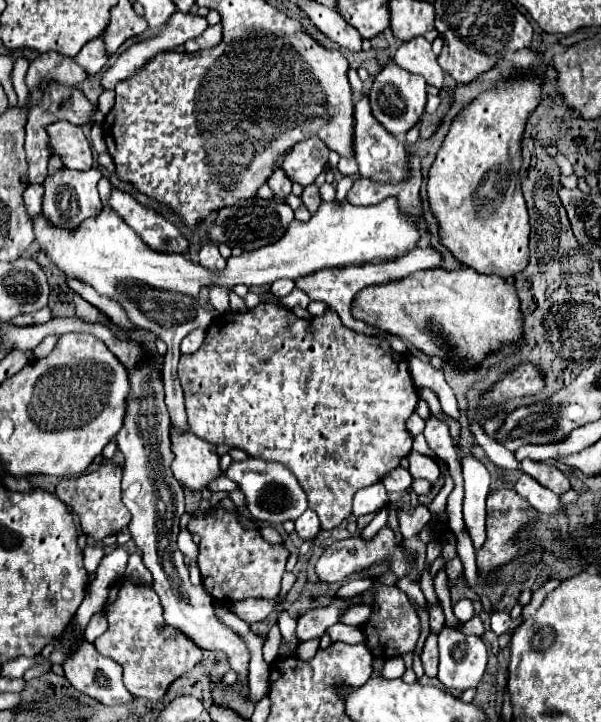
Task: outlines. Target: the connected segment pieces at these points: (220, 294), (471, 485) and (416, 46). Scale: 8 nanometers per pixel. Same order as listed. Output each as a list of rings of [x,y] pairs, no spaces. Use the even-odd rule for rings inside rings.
[[[211,287],[209,289],[209,301],[219,313],[229,311],[229,297],[227,297],[229,291],[231,289],[223,289],[223,287]]]
[[[461,445],[457,447],[461,453],[461,465],[463,465],[463,477],[465,477],[463,519],[475,549],[481,549],[485,543],[485,499],[491,487],[491,475],[477,457],[473,457],[471,453],[465,453]]]
[[[415,37],[415,39],[403,43],[397,49],[393,61],[409,73],[423,75],[429,85],[435,85],[439,89],[443,87],[443,69],[439,67],[437,55],[433,53],[431,43],[425,37]]]

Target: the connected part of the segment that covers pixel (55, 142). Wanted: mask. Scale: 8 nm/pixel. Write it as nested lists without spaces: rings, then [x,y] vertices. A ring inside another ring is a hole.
[[[58,121],[47,128],[51,154],[59,155],[63,167],[87,171],[93,167],[91,145],[83,133],[82,127],[67,121]]]

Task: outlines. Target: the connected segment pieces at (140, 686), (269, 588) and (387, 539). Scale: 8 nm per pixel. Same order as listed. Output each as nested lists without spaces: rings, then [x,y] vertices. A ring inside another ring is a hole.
[[[121,577],[111,587],[103,613],[109,627],[95,641],[95,649],[123,667],[123,683],[135,697],[161,701],[169,685],[189,673],[203,657],[203,649],[199,649],[185,633],[163,621],[159,595],[151,587],[137,585],[131,579]]]
[[[229,497],[207,517],[193,517],[187,529],[201,537],[199,543],[199,569],[203,575],[203,585],[207,593],[217,601],[241,601],[247,597],[275,599],[279,595],[281,577],[285,573],[285,563],[289,551],[285,545],[273,545],[261,537],[259,529],[245,529],[239,523],[237,509]]]
[[[383,527],[373,539],[365,541],[361,537],[349,537],[349,539],[343,539],[343,541],[337,541],[335,545],[327,547],[323,551],[323,555],[319,557],[317,565],[315,565],[315,573],[321,581],[325,583],[335,583],[335,581],[343,581],[345,577],[349,577],[351,573],[355,571],[361,571],[365,567],[369,567],[371,563],[377,563],[377,561],[389,561],[389,567],[391,571],[397,575],[397,577],[403,577],[409,569],[411,569],[411,555],[407,555],[403,551],[401,545],[397,545],[395,541],[395,533],[389,529],[389,527]]]

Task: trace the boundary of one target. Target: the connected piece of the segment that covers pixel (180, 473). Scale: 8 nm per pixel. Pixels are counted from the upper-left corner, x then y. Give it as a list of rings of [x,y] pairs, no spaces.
[[[171,427],[171,451],[175,455],[171,471],[189,489],[201,491],[209,481],[223,475],[215,445],[199,439],[191,429],[179,431]]]

